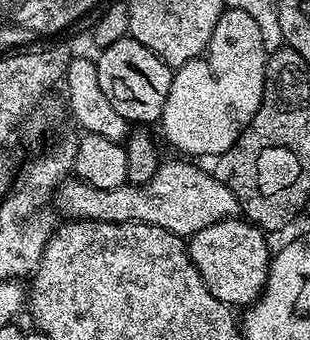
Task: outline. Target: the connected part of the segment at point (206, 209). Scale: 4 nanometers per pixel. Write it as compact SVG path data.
M169 161L158 164L155 175L146 185L123 184L114 189L100 189L87 185L80 179L60 182L55 202L68 216L86 221L142 221L155 227L163 227L176 237L188 239L220 221L238 216L235 195L212 172L188 165L185 161Z

